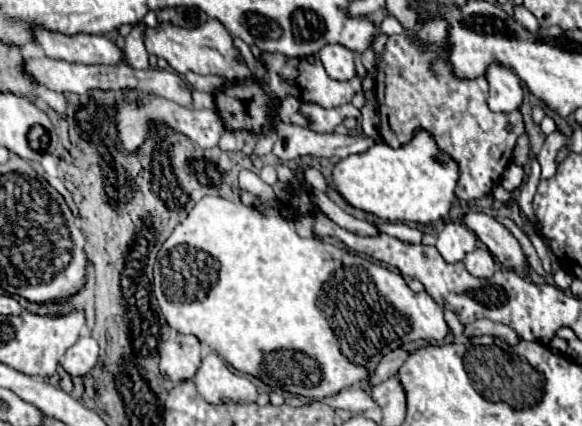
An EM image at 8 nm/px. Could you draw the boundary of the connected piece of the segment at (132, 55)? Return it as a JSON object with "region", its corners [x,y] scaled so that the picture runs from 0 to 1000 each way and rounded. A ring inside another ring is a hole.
{"region":[[[237,59],[223,73],[223,82],[216,87],[216,106],[213,106],[213,148],[220,148],[230,162],[254,162],[254,124],[244,96],[244,73],[247,59]]]}

